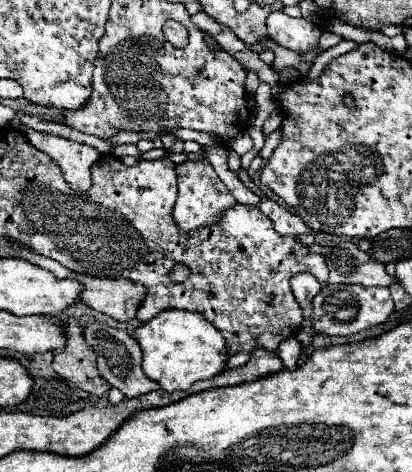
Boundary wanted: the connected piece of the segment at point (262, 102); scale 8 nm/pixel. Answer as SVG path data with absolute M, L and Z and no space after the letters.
M261 82L253 96L256 107L251 112L247 127L250 137L253 140L253 149L241 156L241 167L248 168L265 142L265 136L262 131L265 120L269 117L272 111L276 109L275 99L271 94L271 87L265 82Z

